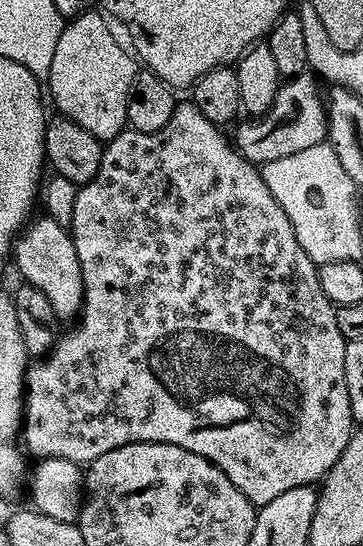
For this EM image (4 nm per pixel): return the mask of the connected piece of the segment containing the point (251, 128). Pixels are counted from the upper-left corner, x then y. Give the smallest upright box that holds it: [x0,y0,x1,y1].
[232,72,328,166]

